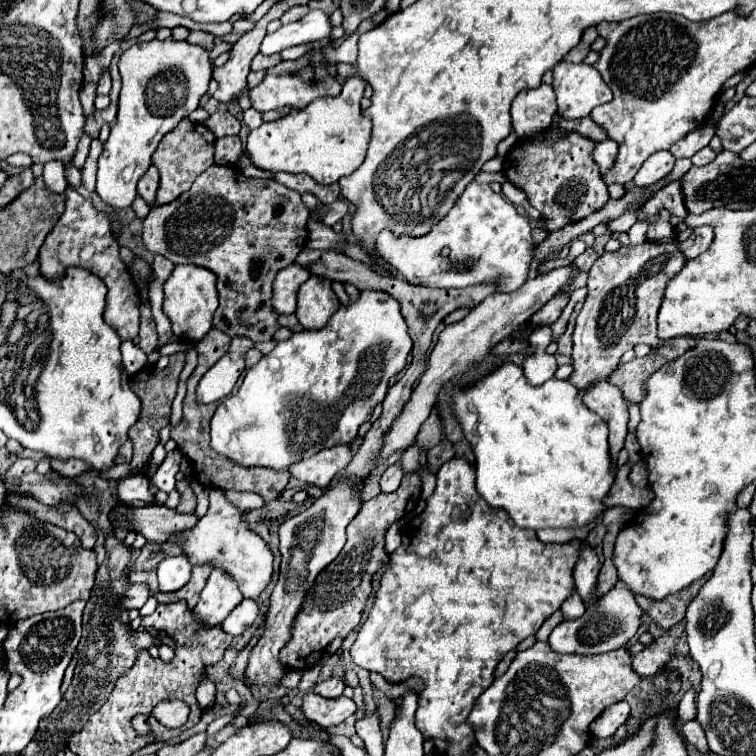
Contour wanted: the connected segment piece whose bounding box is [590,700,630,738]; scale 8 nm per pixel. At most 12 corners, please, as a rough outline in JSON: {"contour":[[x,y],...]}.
{"contour":[[626,700],[608,706],[590,732],[596,738],[610,738],[628,716]]}

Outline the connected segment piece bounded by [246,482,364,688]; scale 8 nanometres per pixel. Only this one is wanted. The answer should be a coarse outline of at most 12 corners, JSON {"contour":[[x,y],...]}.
{"contour":[[336,482],[280,526],[268,630],[252,688],[278,686],[280,650],[316,576],[346,544],[362,492]]}

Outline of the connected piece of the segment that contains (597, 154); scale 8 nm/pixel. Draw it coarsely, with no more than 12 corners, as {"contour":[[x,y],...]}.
{"contour":[[610,138],[594,150],[602,174],[616,162],[616,142]]}

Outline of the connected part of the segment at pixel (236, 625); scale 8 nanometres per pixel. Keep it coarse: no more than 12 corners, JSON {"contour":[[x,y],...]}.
{"contour":[[242,600],[222,622],[224,632],[244,634],[260,614],[258,602]]}

